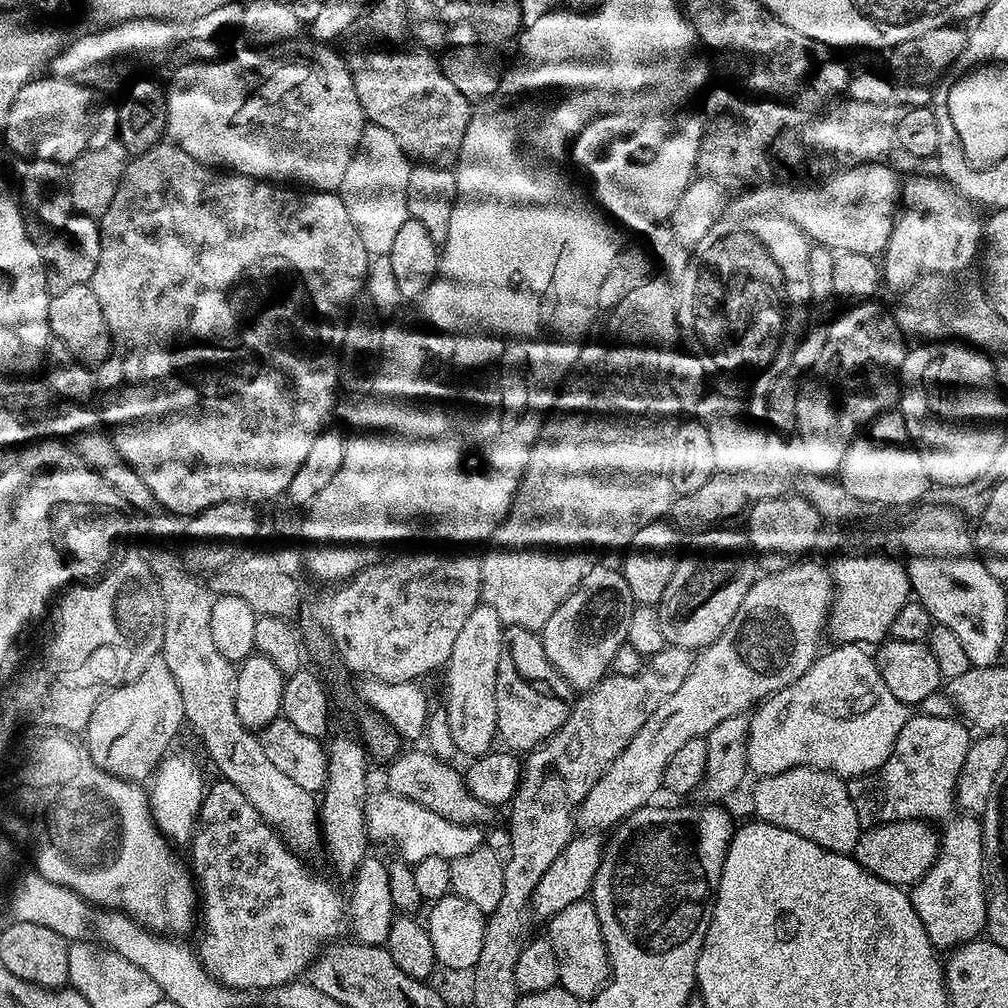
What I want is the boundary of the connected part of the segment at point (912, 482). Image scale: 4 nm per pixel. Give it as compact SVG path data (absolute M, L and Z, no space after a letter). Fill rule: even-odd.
M899 410L881 412L867 425L866 432L876 440L857 438L848 445L838 473L840 484L846 486L846 490L850 490L854 498L862 498L862 502L870 506L889 504L892 508L907 509L909 506L919 505L927 497L930 481L926 466L915 447L907 443L900 444L909 439L902 414Z

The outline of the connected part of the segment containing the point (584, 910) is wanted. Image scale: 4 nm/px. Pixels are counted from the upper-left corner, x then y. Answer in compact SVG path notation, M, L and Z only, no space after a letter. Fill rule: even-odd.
M591 899L579 900L549 919L546 926L546 938L554 946L554 954L558 954L559 987L574 994L581 1002L591 1000L610 980L608 951L600 933L596 907Z

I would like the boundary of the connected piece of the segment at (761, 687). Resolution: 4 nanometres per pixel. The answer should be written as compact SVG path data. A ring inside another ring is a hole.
M812 558L789 563L792 564L789 568L780 568L769 576L761 575L752 583L746 598L742 598L742 606L738 606L738 614L730 618L730 626L726 626L716 641L697 655L686 682L682 682L682 686L678 686L678 690L674 690L674 694L670 694L670 698L666 698L666 702L662 702L662 706L658 706L658 710L646 718L646 726L642 726L642 730L630 738L630 746L626 746L626 750L614 758L606 774L602 774L602 778L590 786L590 794L586 794L580 803L578 824L581 829L603 833L603 828L611 830L634 814L634 810L653 803L655 796L652 795L661 791L671 756L685 742L690 742L690 738L707 737L708 732L718 726L718 722L726 722L726 718L747 713L753 706L767 700L775 692L781 692L802 678L806 670L810 670L822 651L820 639L826 636L828 609L832 606L834 589L831 571L825 565L823 568L808 559Z

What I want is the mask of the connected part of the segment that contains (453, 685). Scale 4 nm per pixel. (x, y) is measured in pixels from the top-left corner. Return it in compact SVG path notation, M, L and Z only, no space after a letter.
M481 603L470 612L470 618L462 626L458 638L454 642L454 650L450 650L450 658L446 665L448 672L448 732L452 735L452 744L467 758L484 756L493 751L497 743L496 734L496 675L498 674L498 658L502 654L505 624L498 618L498 612L486 603Z

